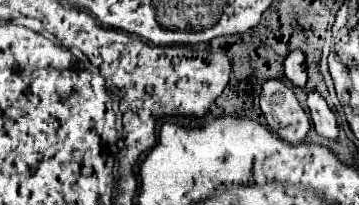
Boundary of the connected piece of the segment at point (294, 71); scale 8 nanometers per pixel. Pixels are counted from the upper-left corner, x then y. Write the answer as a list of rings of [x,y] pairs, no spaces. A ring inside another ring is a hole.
[[[295,50],[291,52],[287,58],[285,58],[285,78],[297,86],[297,88],[303,88],[307,84],[307,72],[305,72],[305,56],[301,50]]]

